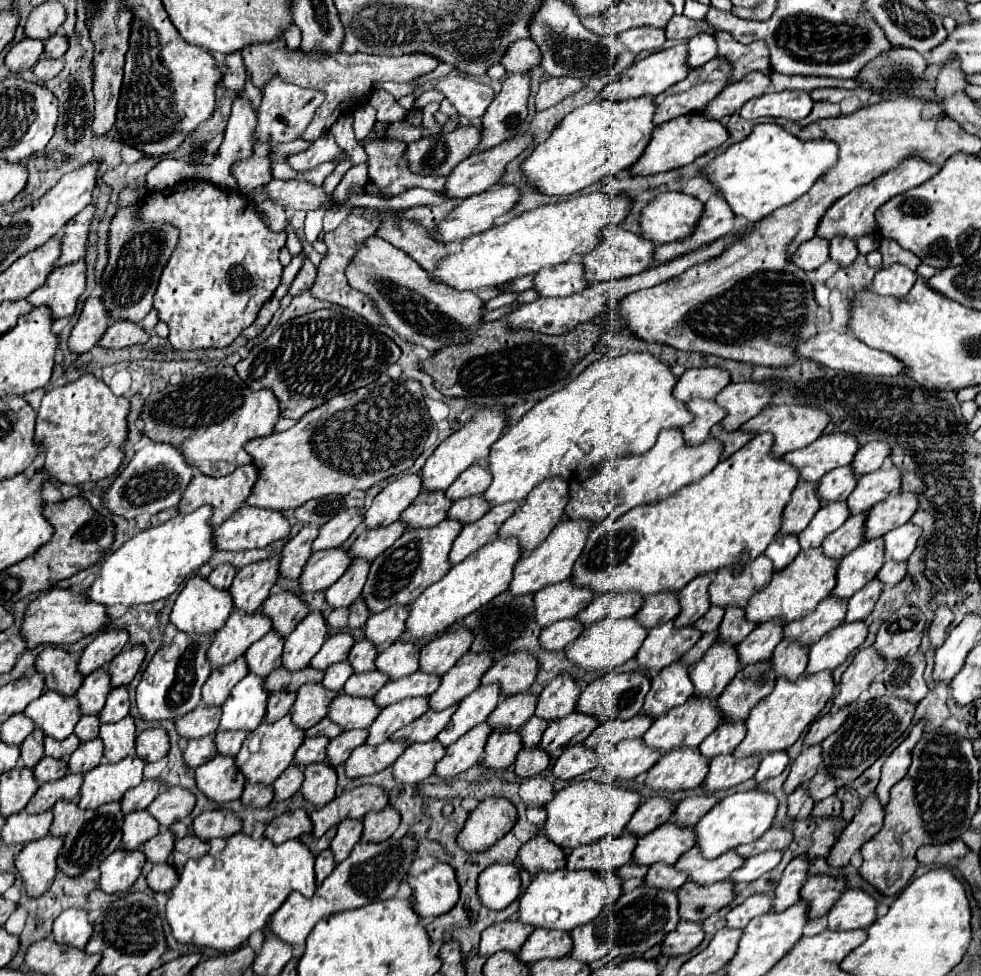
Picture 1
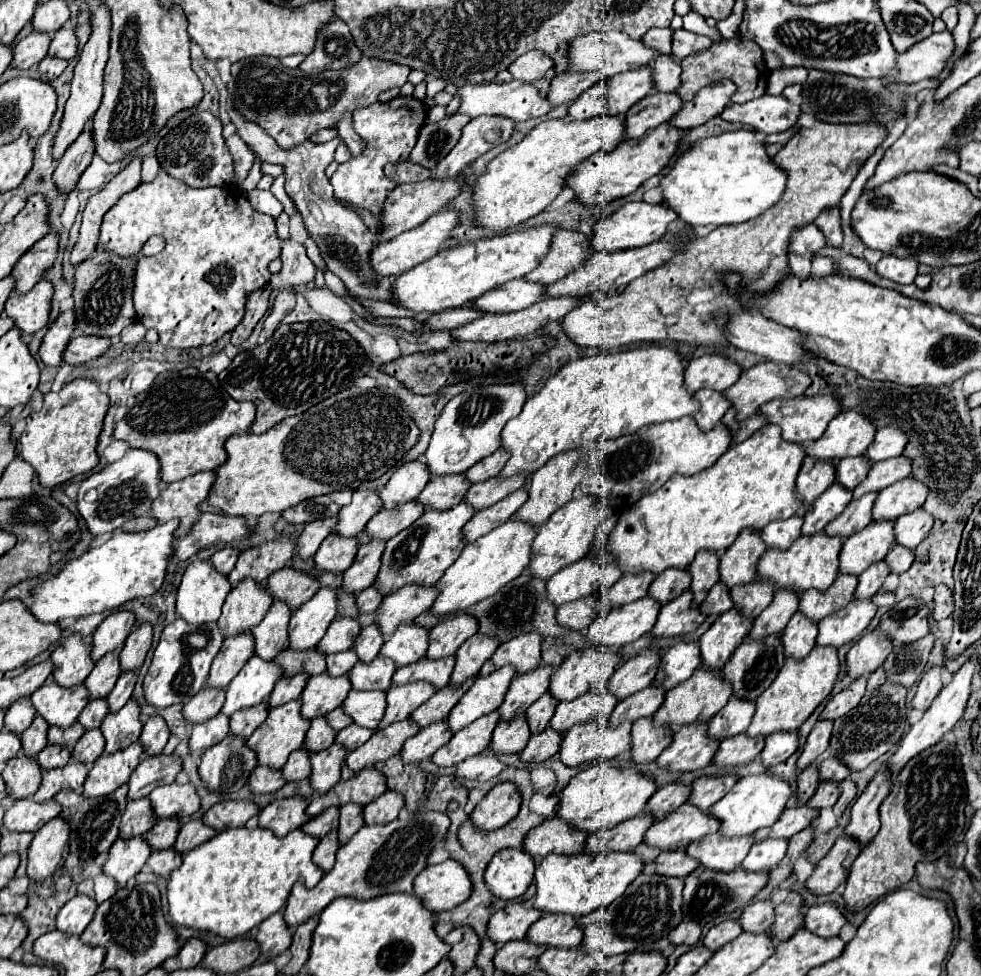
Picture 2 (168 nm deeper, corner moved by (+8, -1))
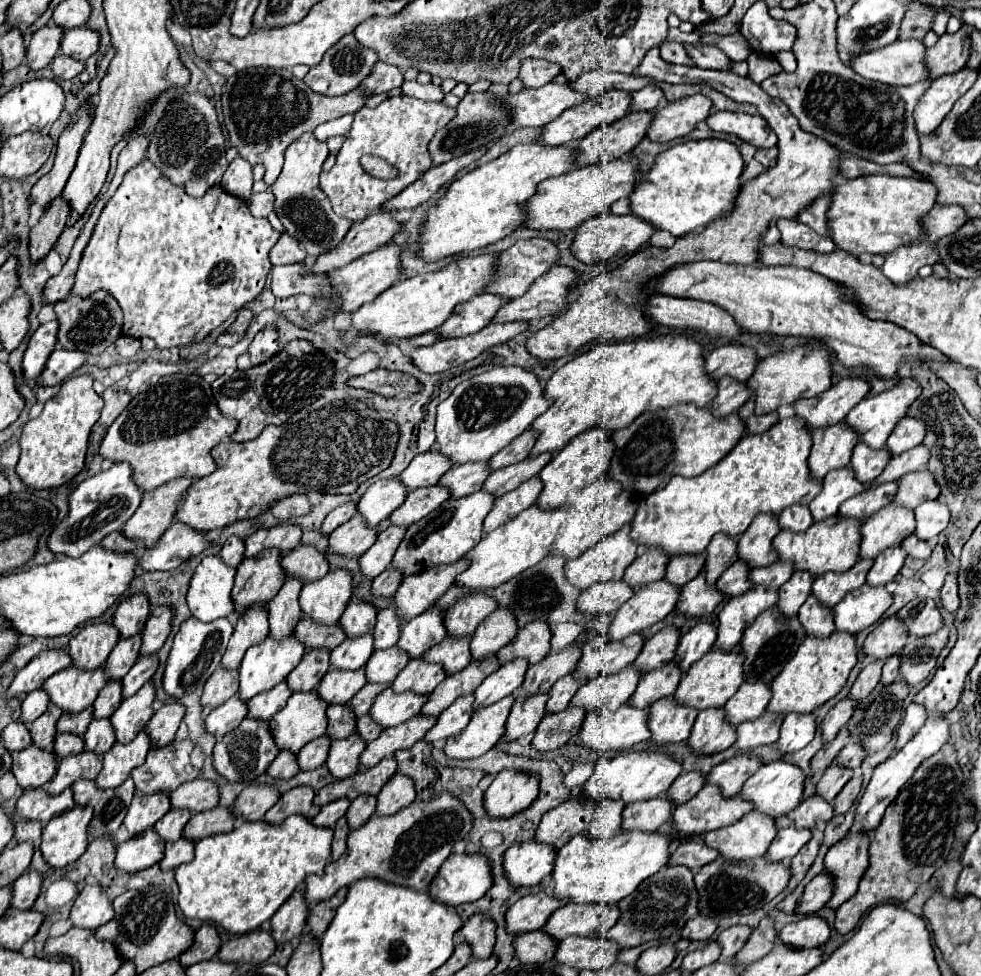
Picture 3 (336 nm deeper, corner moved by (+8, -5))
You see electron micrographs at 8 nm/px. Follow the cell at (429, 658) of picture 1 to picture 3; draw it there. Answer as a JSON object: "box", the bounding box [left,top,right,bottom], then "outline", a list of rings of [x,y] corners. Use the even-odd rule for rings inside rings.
{"box":[443,594,497,638],"outline":[[[469,594],[457,600],[443,616],[447,634],[453,638],[469,638],[477,624],[481,624],[493,610],[497,602],[485,594]]]}

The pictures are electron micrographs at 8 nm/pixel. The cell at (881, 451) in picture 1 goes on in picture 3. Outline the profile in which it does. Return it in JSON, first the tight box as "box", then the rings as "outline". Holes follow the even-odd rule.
{"box":[885,418,925,456],"outline":[[[903,418],[889,434],[885,442],[885,450],[889,450],[891,456],[897,456],[897,454],[903,454],[905,450],[919,446],[923,438],[925,438],[925,424],[915,418]]]}

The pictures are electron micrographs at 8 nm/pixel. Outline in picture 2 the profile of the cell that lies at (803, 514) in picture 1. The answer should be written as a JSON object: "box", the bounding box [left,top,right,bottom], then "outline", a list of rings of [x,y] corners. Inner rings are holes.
{"box":[797,458,835,508],"outline":[[[805,458],[801,472],[797,476],[797,494],[803,498],[803,506],[809,508],[813,498],[821,496],[825,488],[829,488],[833,478],[835,462],[813,462],[813,458]]]}

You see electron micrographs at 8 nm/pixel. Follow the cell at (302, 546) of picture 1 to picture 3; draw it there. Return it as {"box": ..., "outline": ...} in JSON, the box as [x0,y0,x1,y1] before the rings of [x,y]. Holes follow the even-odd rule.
{"box":[321,502,355,534],"outline":[[[351,502],[351,504],[343,504],[343,506],[339,506],[337,510],[333,510],[333,512],[329,512],[327,514],[327,518],[323,520],[323,524],[321,524],[321,534],[331,534],[335,528],[339,528],[341,524],[345,524],[347,520],[351,520],[355,516],[355,502]]]}

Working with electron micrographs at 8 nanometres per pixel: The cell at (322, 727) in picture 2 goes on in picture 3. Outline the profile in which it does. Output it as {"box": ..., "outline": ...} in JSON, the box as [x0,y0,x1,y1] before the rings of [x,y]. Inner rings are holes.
{"box":[327,704,355,740],"outline":[[[333,704],[327,708],[327,736],[329,740],[341,740],[355,732],[355,718],[349,714],[347,706]]]}

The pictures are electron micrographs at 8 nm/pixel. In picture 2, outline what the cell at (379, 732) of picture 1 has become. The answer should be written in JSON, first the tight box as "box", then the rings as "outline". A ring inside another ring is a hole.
{"box":[379,682,435,728],"outline":[[[409,682],[405,686],[391,686],[387,690],[387,712],[379,728],[409,718],[411,712],[419,708],[425,700],[429,700],[433,694],[435,688],[429,682]]]}

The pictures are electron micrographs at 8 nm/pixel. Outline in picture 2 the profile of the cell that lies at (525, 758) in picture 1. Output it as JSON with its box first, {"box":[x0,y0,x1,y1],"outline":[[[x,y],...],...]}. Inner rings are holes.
{"box":[521,728,563,764],"outline":[[[551,728],[537,732],[537,734],[531,734],[525,750],[521,752],[521,760],[527,764],[543,762],[543,760],[547,760],[559,752],[561,740],[563,740],[563,734],[555,732]]]}

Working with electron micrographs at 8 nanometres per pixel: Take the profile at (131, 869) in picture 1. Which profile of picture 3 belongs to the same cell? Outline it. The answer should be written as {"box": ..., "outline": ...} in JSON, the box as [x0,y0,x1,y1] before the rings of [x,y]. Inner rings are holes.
{"box":[115,828,165,874],"outline":[[[149,828],[143,834],[129,838],[117,848],[115,868],[127,874],[145,870],[161,860],[163,848],[165,848],[165,842],[161,842],[161,838],[157,838],[157,832]]]}

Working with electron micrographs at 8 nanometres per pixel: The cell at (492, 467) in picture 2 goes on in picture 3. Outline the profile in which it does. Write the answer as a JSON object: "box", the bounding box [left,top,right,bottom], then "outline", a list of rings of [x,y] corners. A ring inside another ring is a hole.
{"box":[489,430,535,472],"outline":[[[525,430],[525,432],[523,432],[521,436],[517,436],[509,446],[505,446],[501,452],[497,452],[493,458],[489,458],[489,468],[491,468],[491,472],[525,460],[527,454],[529,454],[529,450],[533,448],[533,438],[535,438],[533,430]]]}

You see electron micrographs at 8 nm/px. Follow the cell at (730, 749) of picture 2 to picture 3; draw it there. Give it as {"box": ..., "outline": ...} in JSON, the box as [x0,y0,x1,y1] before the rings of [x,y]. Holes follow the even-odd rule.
{"box":[733,714,783,752],"outline":[[[761,714],[757,720],[751,720],[747,724],[743,722],[737,726],[737,740],[733,746],[747,752],[757,746],[773,744],[779,738],[781,722],[783,718],[765,718],[765,714]]]}

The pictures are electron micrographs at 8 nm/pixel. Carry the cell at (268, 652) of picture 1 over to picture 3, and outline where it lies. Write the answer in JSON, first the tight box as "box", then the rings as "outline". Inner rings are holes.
{"box":[269,580,301,640],"outline":[[[285,580],[279,594],[269,602],[269,636],[273,640],[285,640],[293,634],[301,618],[301,608],[297,602],[301,588],[301,580]]]}

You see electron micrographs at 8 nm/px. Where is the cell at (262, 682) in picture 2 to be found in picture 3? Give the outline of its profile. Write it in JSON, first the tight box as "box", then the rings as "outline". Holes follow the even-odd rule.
{"box":[239,636,305,702],"outline":[[[267,636],[261,644],[251,646],[239,666],[239,698],[241,698],[241,702],[249,702],[253,696],[267,692],[273,686],[281,684],[287,678],[287,674],[301,662],[303,654],[305,654],[305,648],[301,644],[297,644],[293,636],[285,642],[273,642]]]}

